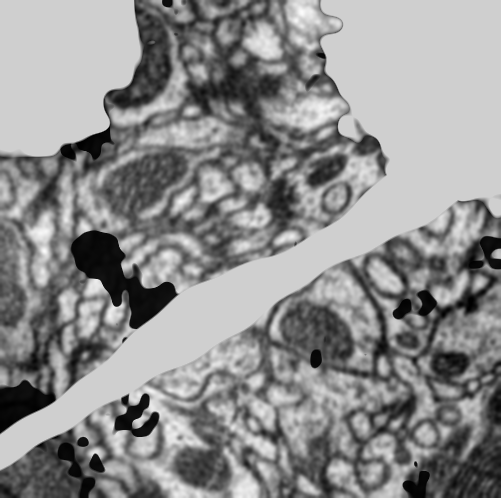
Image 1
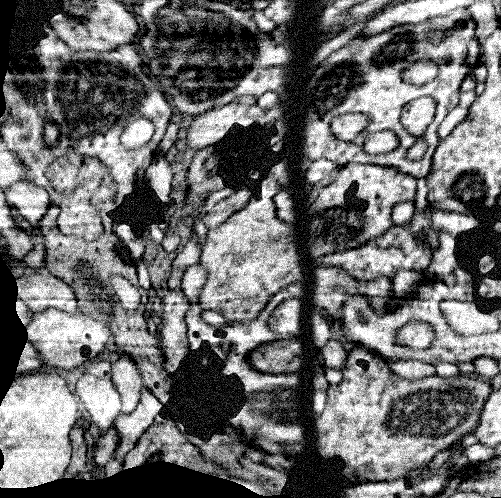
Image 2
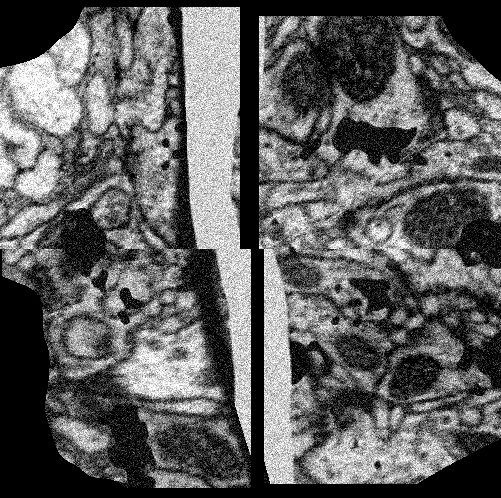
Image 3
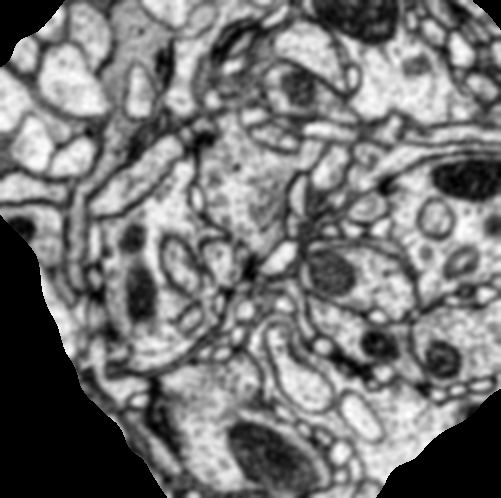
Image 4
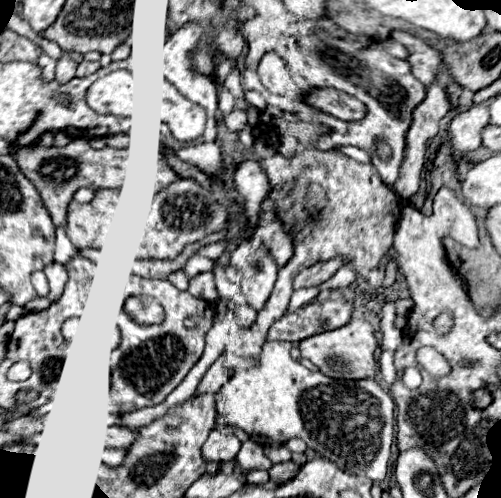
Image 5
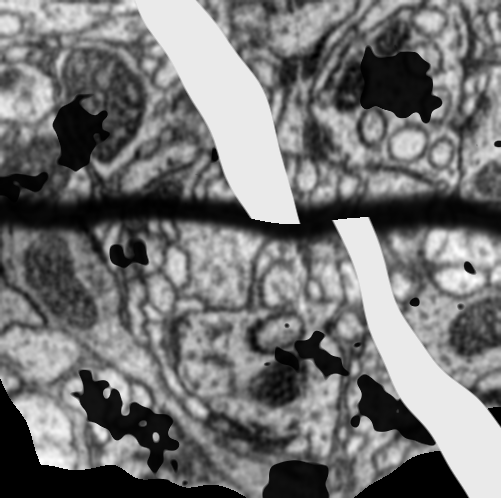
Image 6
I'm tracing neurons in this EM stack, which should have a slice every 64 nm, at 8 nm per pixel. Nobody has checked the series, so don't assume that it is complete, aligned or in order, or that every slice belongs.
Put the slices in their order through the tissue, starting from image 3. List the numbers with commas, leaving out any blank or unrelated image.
3, 5, 4, 2, 6, 1

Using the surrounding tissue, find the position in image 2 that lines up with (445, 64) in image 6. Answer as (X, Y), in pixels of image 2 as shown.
(442, 76)

